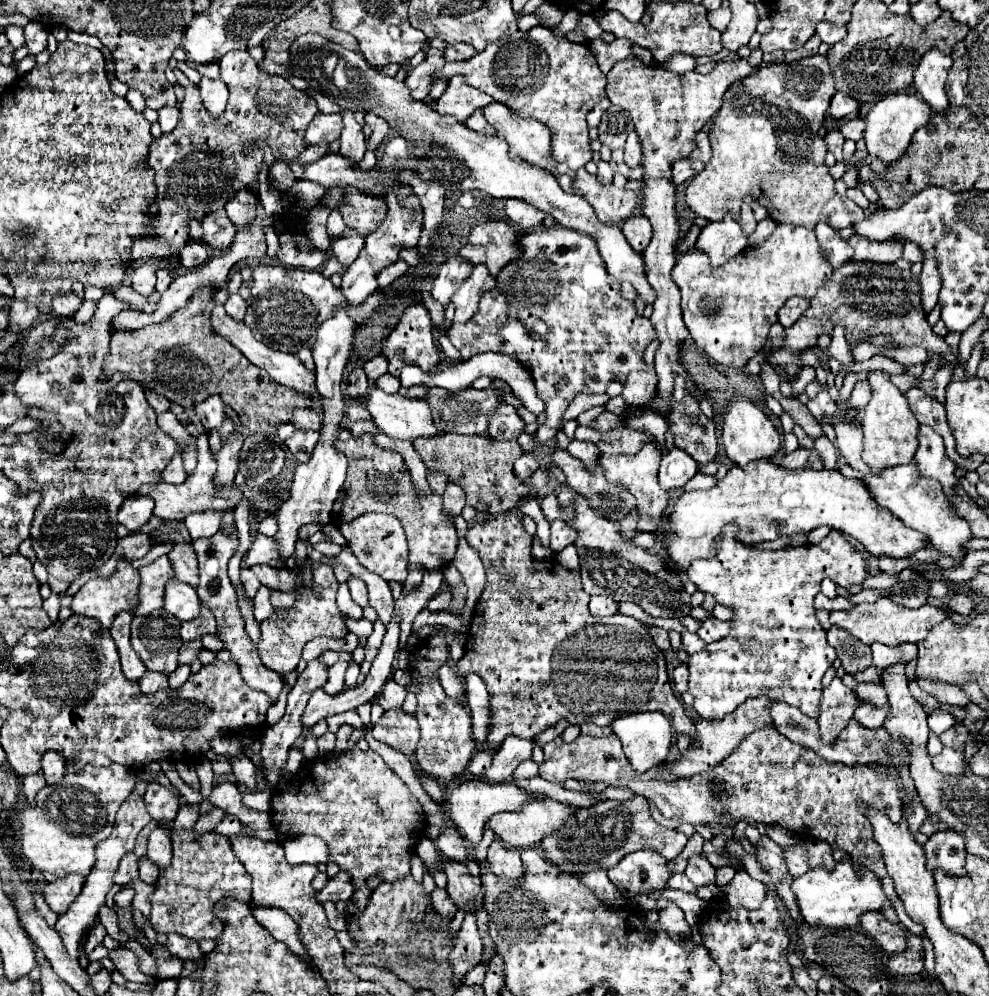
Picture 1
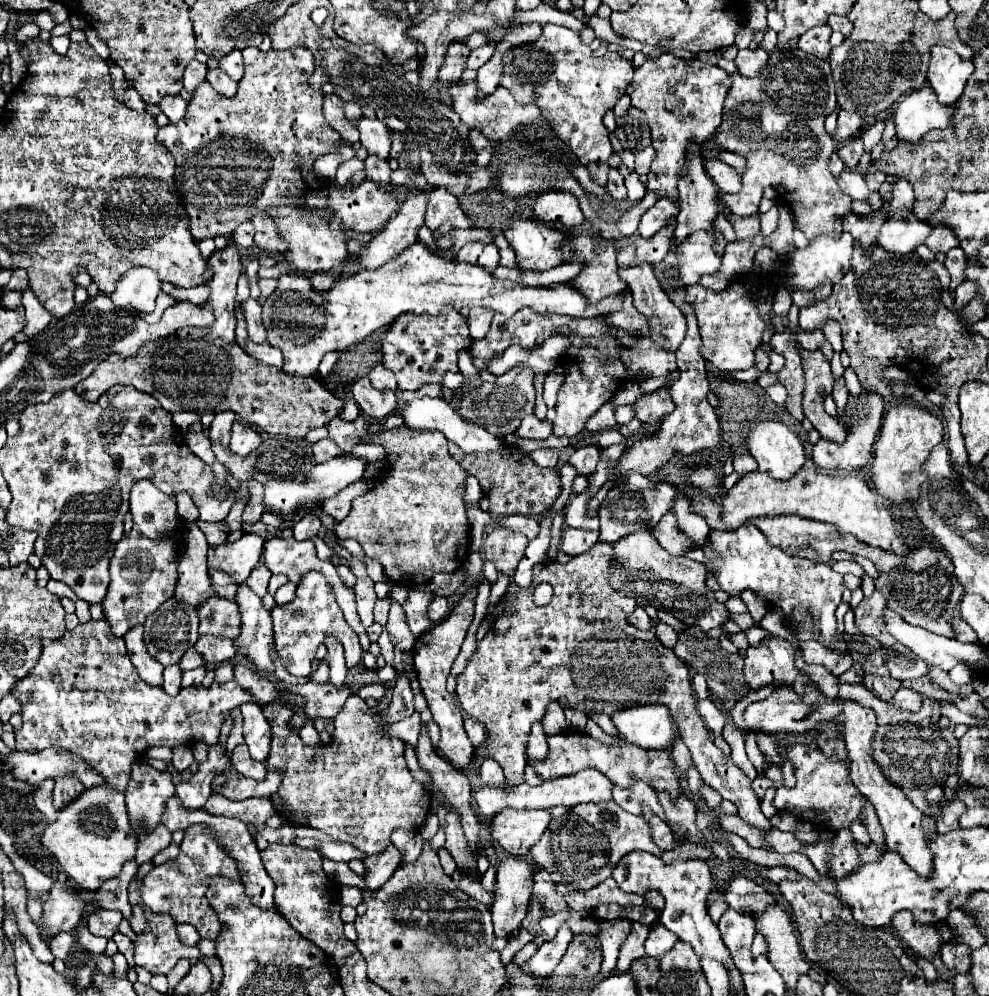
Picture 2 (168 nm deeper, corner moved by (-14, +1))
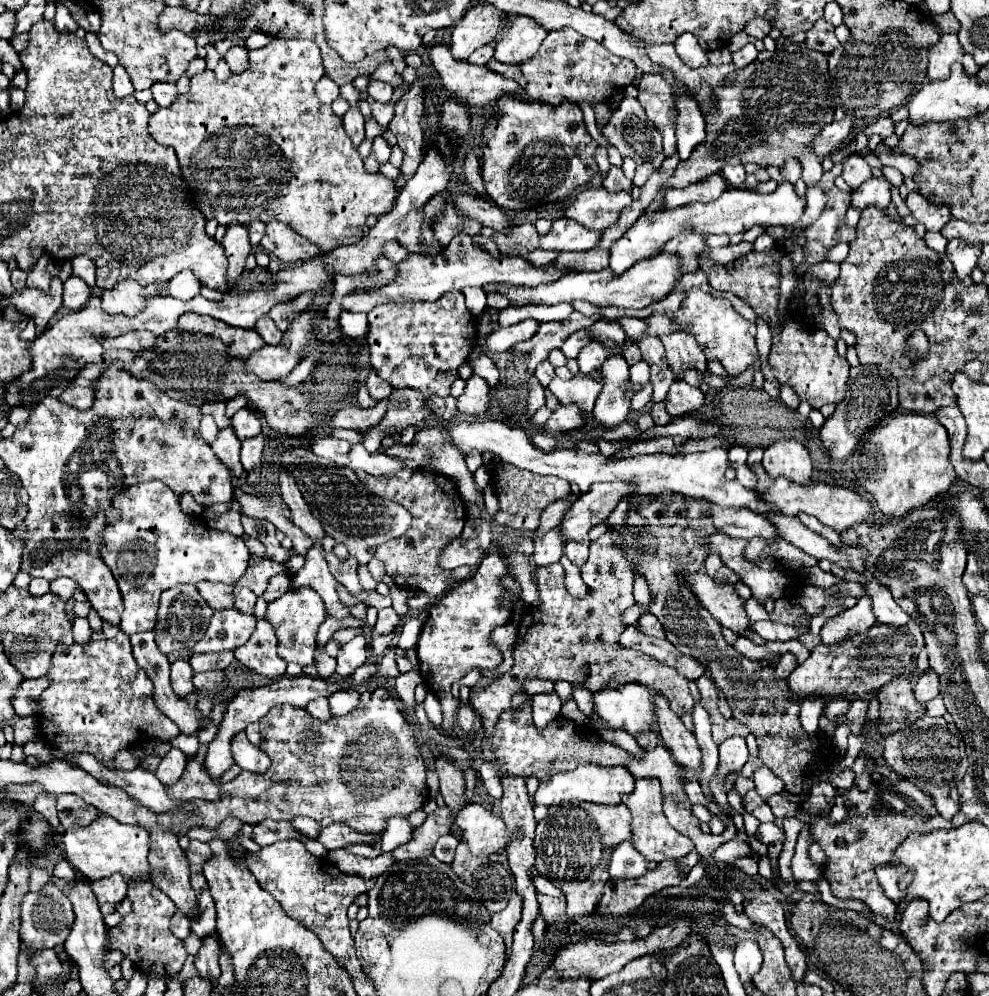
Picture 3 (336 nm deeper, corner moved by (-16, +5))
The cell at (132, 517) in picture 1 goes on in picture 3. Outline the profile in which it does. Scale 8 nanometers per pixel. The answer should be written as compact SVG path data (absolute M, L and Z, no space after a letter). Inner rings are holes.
M146 481L128 487L126 491L118 493L114 497L114 507L120 511L122 519L108 525L104 531L104 545L100 549L100 555L104 557L104 563L112 571L120 593L124 601L124 613L120 619L120 629L126 635L152 631L156 623L156 611L158 611L158 599L162 591L168 587L180 585L180 583L198 583L198 581L218 581L234 585L244 571L248 569L250 551L242 537L236 537L228 531L214 531L208 529L198 521L194 515L186 515L180 509L180 499L170 491L170 487L162 481Z

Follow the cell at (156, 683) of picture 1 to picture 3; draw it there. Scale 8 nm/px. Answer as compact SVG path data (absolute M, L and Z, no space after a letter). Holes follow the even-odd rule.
M176 659L172 663L172 689L178 697L186 697L194 691L194 685L192 685L192 667L188 661L182 661L182 659Z

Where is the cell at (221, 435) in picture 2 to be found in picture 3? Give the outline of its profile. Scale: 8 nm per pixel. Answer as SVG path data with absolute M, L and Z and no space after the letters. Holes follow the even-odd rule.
M232 427L220 429L216 441L210 447L216 453L216 457L220 457L220 461L234 471L236 477L242 475L244 469L242 469L242 463L240 463L240 441L234 435Z

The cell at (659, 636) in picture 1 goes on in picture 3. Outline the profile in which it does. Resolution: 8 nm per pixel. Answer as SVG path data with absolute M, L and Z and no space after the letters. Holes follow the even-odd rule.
M644 613L640 619L638 619L638 627L648 633L648 635L654 635L658 639L666 639L666 631L662 629L660 621L652 615L652 613Z

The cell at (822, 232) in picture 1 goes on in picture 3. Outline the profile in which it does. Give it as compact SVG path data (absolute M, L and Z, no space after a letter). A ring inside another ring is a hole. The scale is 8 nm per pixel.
M868 179L866 183L862 183L858 187L858 191L852 193L852 201L850 201L850 207L856 207L856 209L864 209L864 207L880 207L880 209L886 209L888 203L890 203L890 183L886 179Z

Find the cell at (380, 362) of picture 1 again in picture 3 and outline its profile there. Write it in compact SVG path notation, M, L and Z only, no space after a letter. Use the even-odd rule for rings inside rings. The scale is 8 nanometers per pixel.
M370 371L370 375L368 375L368 379L366 379L366 387L368 387L368 391L370 391L370 395L374 397L374 399L386 399L390 393L392 393L392 385L390 383L384 383L384 379L380 379L378 375L376 375L376 371Z

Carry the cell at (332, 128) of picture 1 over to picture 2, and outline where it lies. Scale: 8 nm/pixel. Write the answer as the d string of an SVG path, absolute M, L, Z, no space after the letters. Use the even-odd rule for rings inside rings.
M324 95L324 115L326 115L326 121L330 121L330 125L342 135L344 141L358 143L358 131L350 125L350 119L344 115L340 97Z

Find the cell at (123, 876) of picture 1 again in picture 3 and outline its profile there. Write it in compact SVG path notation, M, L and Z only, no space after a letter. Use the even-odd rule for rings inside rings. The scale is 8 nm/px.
M112 875L112 877L92 881L90 887L92 887L98 903L120 903L128 891L128 885L122 875Z

